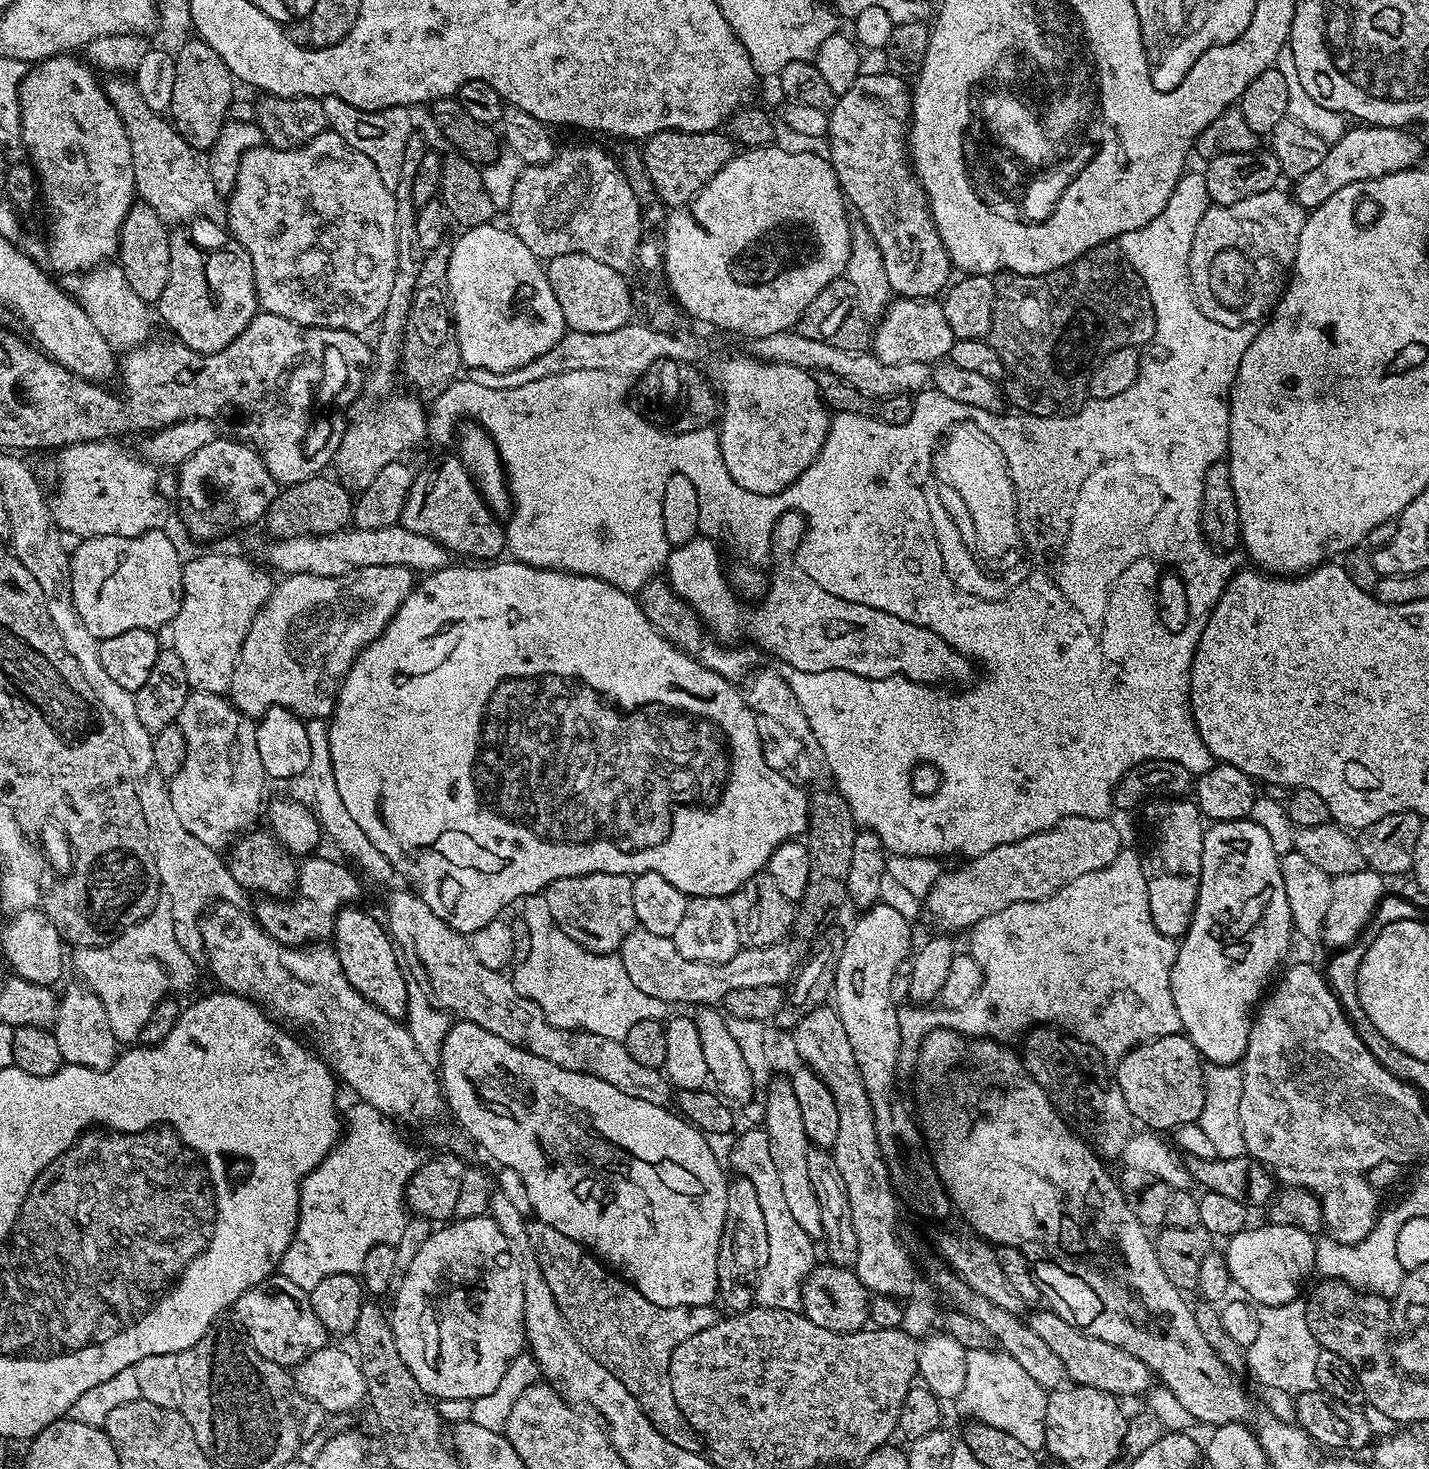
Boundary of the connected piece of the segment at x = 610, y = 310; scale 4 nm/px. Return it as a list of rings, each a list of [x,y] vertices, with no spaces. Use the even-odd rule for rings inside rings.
[[[575,252],[553,256],[547,261],[546,271],[550,290],[554,290],[554,298],[558,298],[558,306],[562,306],[562,318],[571,331],[606,334],[606,330],[618,330],[618,326],[633,319],[629,277],[614,270],[614,266],[606,266],[606,262],[590,258],[590,254]]]

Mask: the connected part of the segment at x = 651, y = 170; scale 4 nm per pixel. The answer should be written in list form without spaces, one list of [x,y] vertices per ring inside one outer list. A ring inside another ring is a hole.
[[[723,131],[714,132],[659,132],[647,137],[643,141],[644,168],[648,171],[648,180],[652,183],[654,191],[660,195],[660,200],[667,206],[679,206],[693,200],[730,162],[734,155],[734,141],[732,137]]]

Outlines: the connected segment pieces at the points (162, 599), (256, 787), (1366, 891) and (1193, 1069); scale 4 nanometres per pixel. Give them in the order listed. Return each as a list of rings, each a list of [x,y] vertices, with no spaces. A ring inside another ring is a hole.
[[[157,530],[154,532],[143,532],[141,536],[89,536],[81,539],[80,544],[70,552],[72,565],[70,566],[70,586],[72,587],[72,597],[74,598],[74,606],[78,610],[78,618],[82,618],[82,622],[86,622],[86,630],[90,630],[90,634],[94,634],[96,639],[101,641],[106,638],[114,638],[114,634],[126,634],[126,630],[138,630],[139,628],[151,628],[160,630],[160,627],[171,625],[172,620],[178,614],[180,603],[184,601],[184,583],[182,582],[182,574],[184,573],[184,564],[180,560],[180,552],[176,549],[176,544],[167,536],[167,531]]]
[[[189,691],[178,723],[186,738],[186,763],[176,776],[171,777],[168,785],[170,802],[174,802],[174,811],[182,821],[182,826],[186,826],[186,830],[190,830],[190,834],[194,834],[198,842],[206,842],[206,846],[217,850],[227,849],[262,816],[266,777],[262,757],[258,754],[257,721],[251,716],[241,714],[227,695],[219,692]]]
[[[1295,850],[1280,856],[1280,873],[1286,886],[1286,902],[1290,902],[1294,931],[1306,934],[1306,938],[1314,941],[1319,941],[1324,932],[1324,940],[1332,950],[1353,944],[1360,937],[1386,895],[1383,876],[1379,872],[1365,870],[1342,874],[1333,880],[1326,870],[1314,866],[1310,858],[1305,858]],[[1332,884],[1336,885],[1332,888]]]
[[[1179,1034],[1168,1037],[1158,1037],[1140,1044],[1136,1048],[1131,1048],[1129,1052],[1120,1059],[1120,1063],[1115,1065],[1114,1075],[1118,1086],[1122,1090],[1122,1098],[1126,1098],[1126,1106],[1130,1106],[1133,1117],[1140,1120],[1141,1125],[1152,1130],[1174,1130],[1183,1124],[1197,1123],[1202,1114],[1204,1105],[1204,1077],[1205,1065],[1202,1063],[1200,1051],[1193,1046],[1187,1035]]]

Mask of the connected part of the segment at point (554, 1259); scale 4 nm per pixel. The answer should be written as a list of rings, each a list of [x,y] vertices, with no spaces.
[[[535,1218],[528,1220],[526,1234],[530,1238],[530,1246],[534,1250],[534,1258],[538,1258],[538,1266],[542,1272],[542,1278],[546,1278],[546,1286],[550,1286],[550,1294],[554,1294],[554,1302],[558,1304],[558,1310],[564,1315],[564,1321],[568,1323],[568,1329],[576,1335],[576,1341],[591,1354],[595,1360],[602,1362],[634,1398],[638,1398],[638,1406],[650,1418],[654,1430],[666,1438],[666,1442],[674,1442],[674,1446],[682,1446],[682,1450],[700,1452],[702,1441],[686,1422],[686,1418],[678,1410],[678,1406],[672,1397],[672,1391],[668,1383],[668,1367],[672,1352],[686,1338],[698,1334],[698,1330],[706,1330],[706,1326],[714,1326],[718,1319],[717,1309],[713,1305],[706,1306],[654,1306],[634,1285],[621,1278],[615,1271],[609,1270],[597,1257],[593,1256],[584,1245],[566,1238],[559,1230],[554,1230],[546,1222]]]

